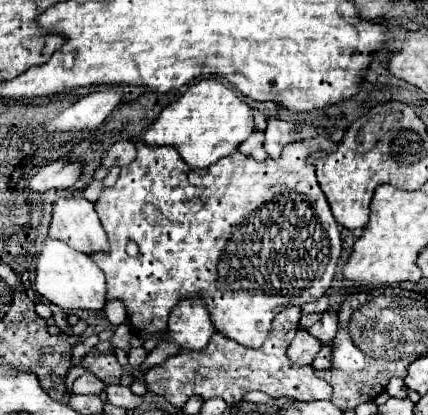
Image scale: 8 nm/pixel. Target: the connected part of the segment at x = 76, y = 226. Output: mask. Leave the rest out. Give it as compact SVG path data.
M59 198L53 204L49 236L87 254L109 250L107 234L99 222L95 206L85 198Z

